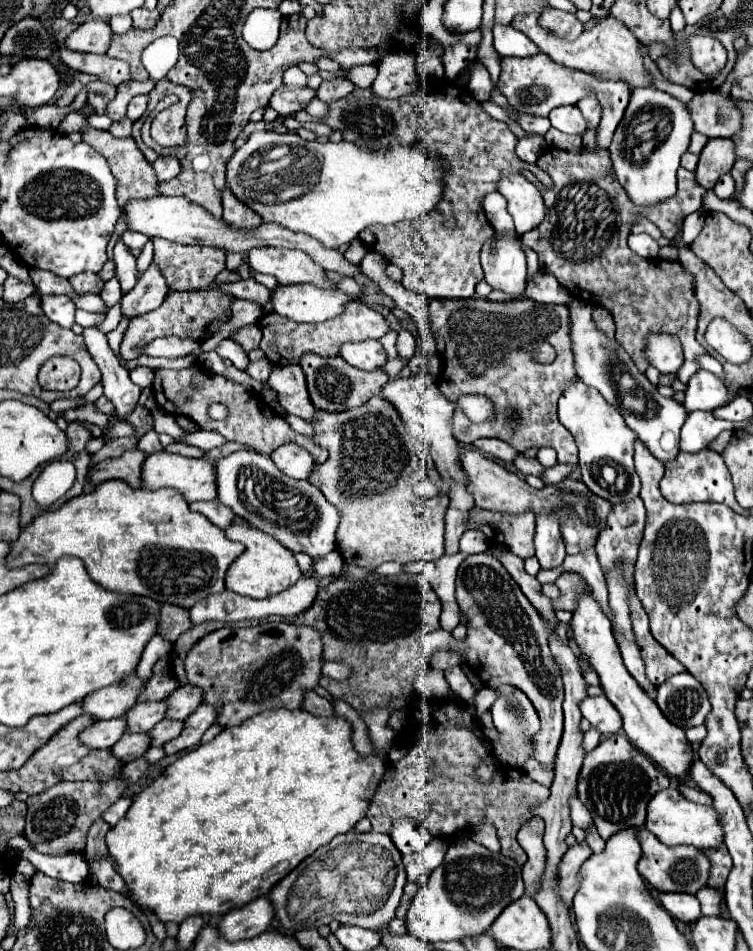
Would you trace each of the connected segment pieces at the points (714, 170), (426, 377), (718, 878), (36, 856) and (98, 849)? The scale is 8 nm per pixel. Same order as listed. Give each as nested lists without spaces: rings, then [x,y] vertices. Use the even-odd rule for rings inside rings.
[[[730,138],[708,140],[696,168],[698,184],[704,188],[714,188],[718,178],[732,170],[734,162],[736,162],[736,154]]]
[[[424,366],[416,376],[410,378],[396,378],[390,380],[382,394],[382,398],[390,400],[392,406],[398,410],[398,414],[404,420],[404,426],[408,430],[414,430],[416,436],[428,446],[432,448],[432,458],[434,464],[438,468],[438,472],[446,478],[452,478],[454,482],[460,482],[462,486],[468,486],[468,476],[464,474],[462,466],[460,466],[460,442],[454,438],[454,430],[452,430],[452,414],[454,414],[454,404],[450,404],[438,390],[436,386],[436,376],[432,376],[428,372],[428,368]]]
[[[720,846],[720,850],[708,850],[706,856],[712,862],[712,872],[710,872],[708,886],[724,888],[724,882],[726,882],[726,878],[730,874],[730,868],[732,868],[732,858],[730,858],[726,846]]]
[[[22,850],[18,852],[18,858],[28,860],[36,870],[50,878],[58,878],[60,881],[70,883],[83,882],[88,878],[88,865],[81,854],[64,854],[64,856],[46,856],[36,850]]]
[[[98,818],[92,826],[90,826],[90,832],[88,832],[88,850],[92,850],[92,858],[100,858],[100,856],[108,856],[108,848],[106,848],[106,842],[104,842],[104,836],[106,832],[110,830],[110,826]]]

